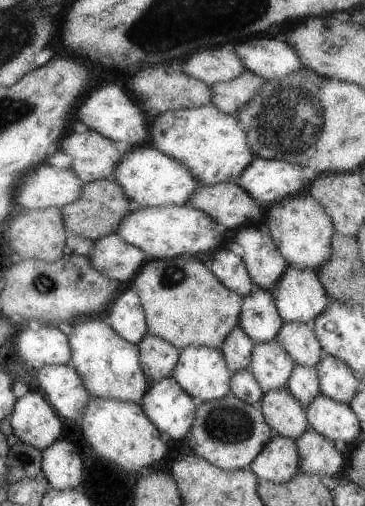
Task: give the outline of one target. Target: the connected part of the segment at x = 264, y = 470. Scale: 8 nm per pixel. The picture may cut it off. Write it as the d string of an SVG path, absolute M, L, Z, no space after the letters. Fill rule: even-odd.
M274 433L248 468L259 480L286 483L298 473L299 467L295 440Z

